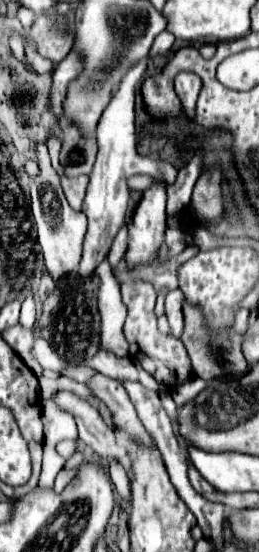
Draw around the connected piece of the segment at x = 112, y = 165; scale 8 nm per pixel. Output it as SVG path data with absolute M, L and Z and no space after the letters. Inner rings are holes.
M140 61L132 69L126 71L124 79L120 81L118 91L114 93L110 105L104 109L102 119L96 129L98 139L98 157L96 165L90 173L90 185L84 199L84 213L88 217L88 231L84 237L84 253L78 267L78 275L82 279L92 279L96 275L96 267L108 257L110 245L124 225L124 215L130 199L130 191L126 187L126 181L134 173L148 173L153 178L163 178L167 183L174 183L178 170L168 162L160 159L142 157L136 151L136 129L134 129L134 97L136 97L136 85L140 83L142 75L146 71L146 61Z

